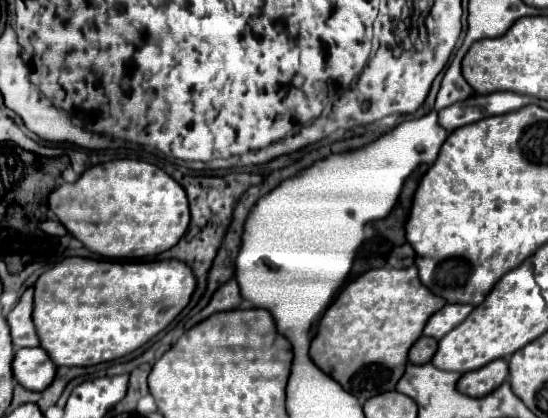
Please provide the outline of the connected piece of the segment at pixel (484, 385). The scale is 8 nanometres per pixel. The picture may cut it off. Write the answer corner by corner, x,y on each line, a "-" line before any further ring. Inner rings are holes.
500,358
482,366
480,370
472,370
464,374
458,382
458,390
468,396
482,398
494,392
502,382
506,382
506,378
508,378
508,362

